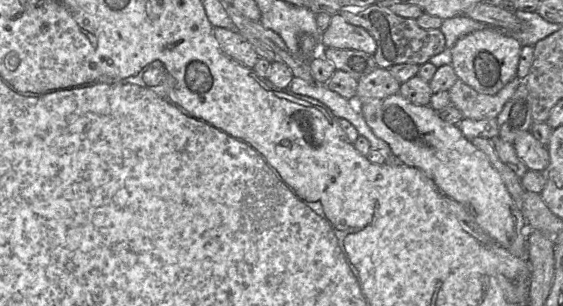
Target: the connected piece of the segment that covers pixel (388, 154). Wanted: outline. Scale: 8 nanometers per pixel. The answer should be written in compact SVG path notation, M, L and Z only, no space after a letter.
M293 77L288 89L295 94L320 101L331 110L334 116L348 120L357 129L358 133L369 141L371 149L382 153L386 160L385 164L403 164L394 155L388 143L374 134L353 100L345 99L338 93L328 89L325 85L315 82L307 83L296 77Z

